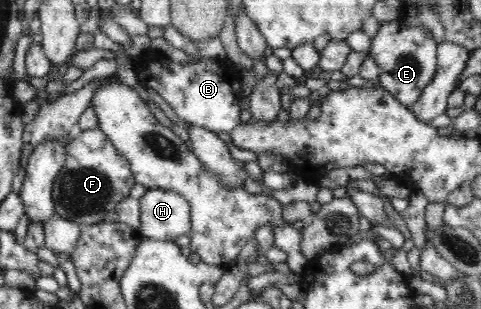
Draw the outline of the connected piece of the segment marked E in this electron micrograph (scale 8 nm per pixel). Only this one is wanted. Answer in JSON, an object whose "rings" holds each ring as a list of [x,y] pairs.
{"rings":[[[382,23],[378,34],[372,39],[369,54],[374,62],[380,66],[380,75],[377,82],[380,87],[389,91],[400,103],[408,108],[415,105],[422,95],[424,88],[432,81],[438,66],[438,44],[433,37],[419,27],[402,27],[401,25],[388,25]]]}

